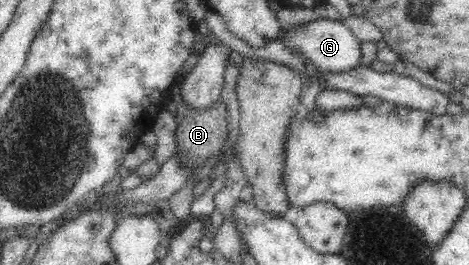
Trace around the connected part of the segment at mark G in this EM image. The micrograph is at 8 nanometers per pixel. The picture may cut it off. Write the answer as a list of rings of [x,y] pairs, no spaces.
[[[319,18],[299,24],[288,23],[284,20],[282,22],[283,26],[277,41],[293,54],[301,53],[306,59],[310,59],[317,69],[338,72],[347,71],[351,67],[359,65],[360,41],[353,36],[345,21],[339,22],[331,18]]]

